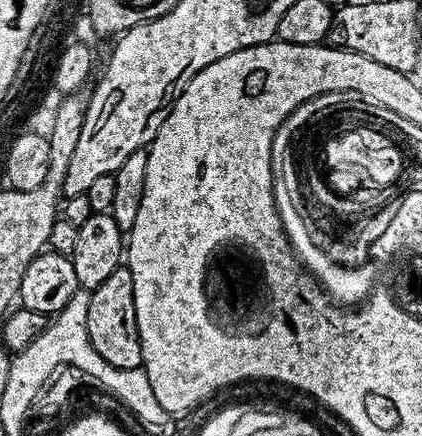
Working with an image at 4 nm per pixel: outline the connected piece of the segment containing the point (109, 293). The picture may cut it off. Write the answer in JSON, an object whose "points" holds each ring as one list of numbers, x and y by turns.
{"points":[[120,266,100,282,90,292,88,302,88,338,104,358,114,368,119,368,121,372,133,372,142,368,142,347,140,346,140,334,136,326,136,302,134,301,134,291,132,290,132,274,130,269]]}

